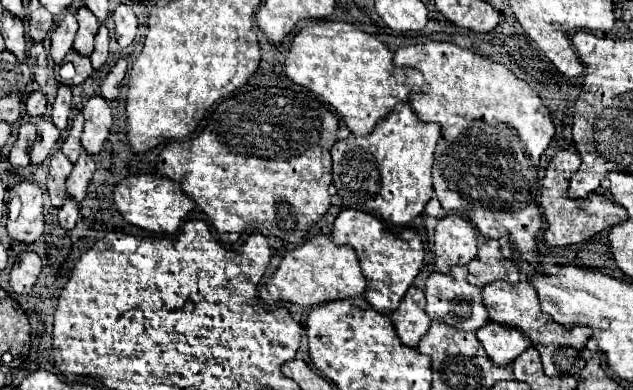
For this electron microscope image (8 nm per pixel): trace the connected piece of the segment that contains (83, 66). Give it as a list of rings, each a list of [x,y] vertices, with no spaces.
[[[71,50],[71,52],[65,56],[65,60],[67,60],[67,62],[73,62],[73,66],[75,66],[75,70],[77,70],[75,78],[71,78],[71,80],[67,82],[69,86],[81,84],[87,76],[91,76],[93,68],[91,68],[91,62],[89,62],[87,56],[79,56],[79,52],[73,52],[73,50]]]

